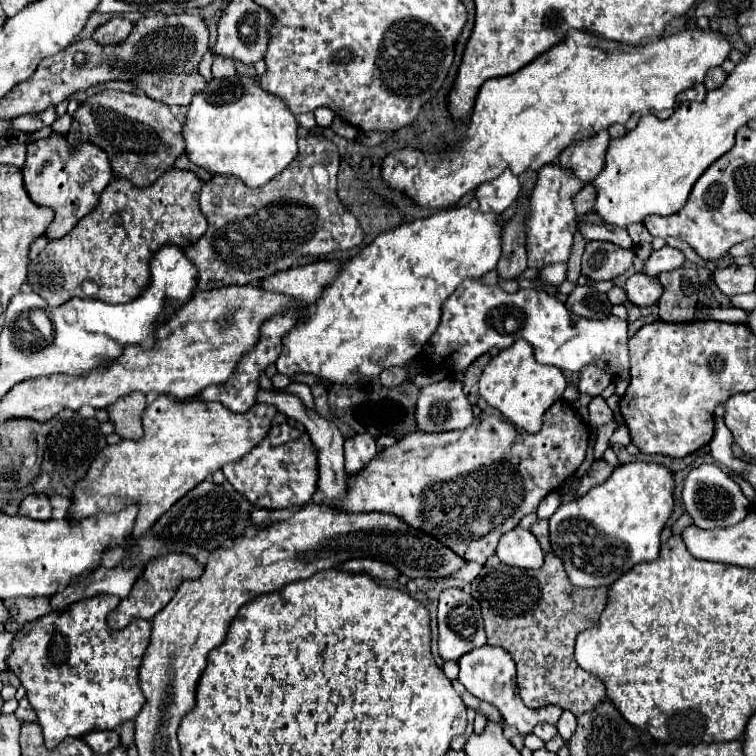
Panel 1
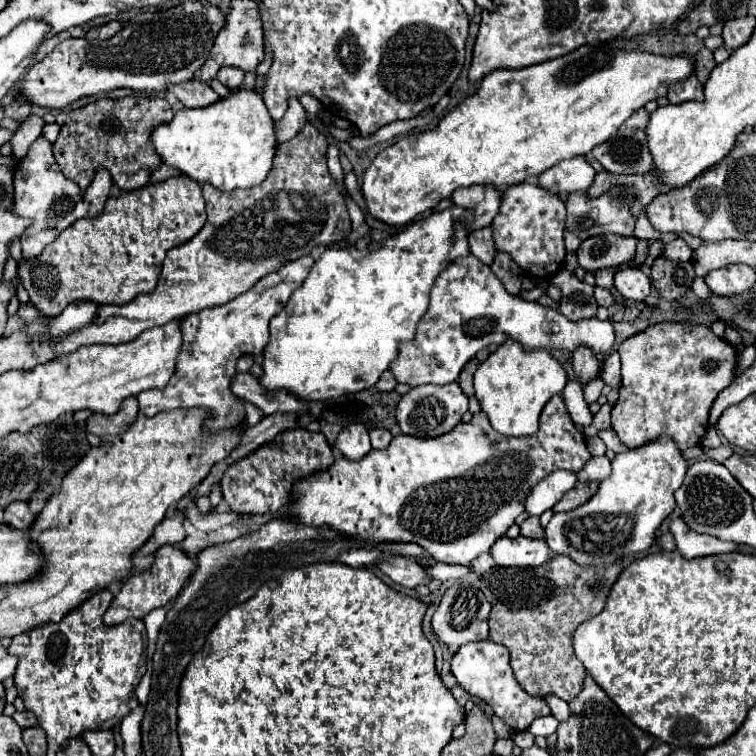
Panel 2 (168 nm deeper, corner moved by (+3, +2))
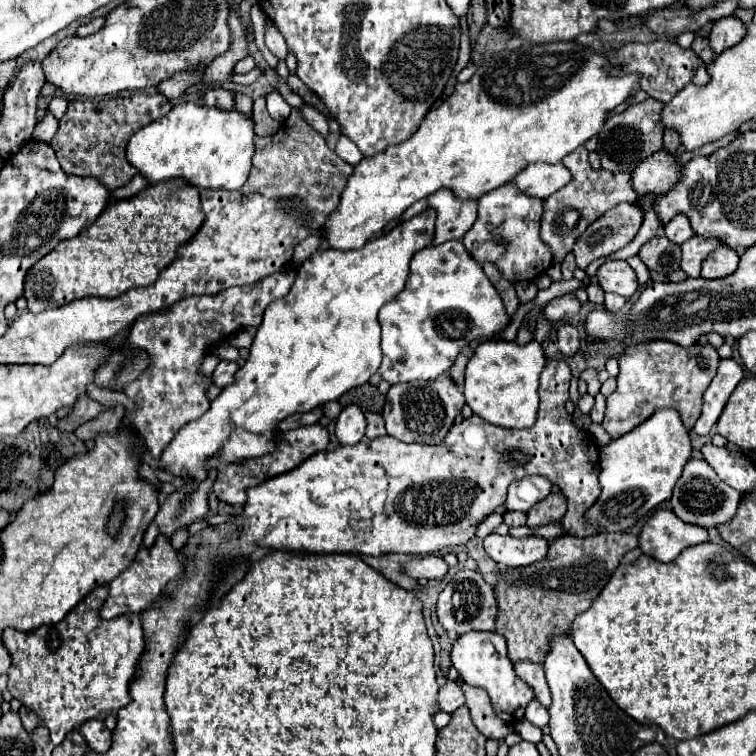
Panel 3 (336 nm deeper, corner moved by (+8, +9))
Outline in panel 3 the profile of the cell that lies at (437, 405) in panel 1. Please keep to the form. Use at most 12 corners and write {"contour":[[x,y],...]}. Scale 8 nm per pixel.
{"contour":[[450,374],[394,384],[388,436],[440,444],[464,406]]}

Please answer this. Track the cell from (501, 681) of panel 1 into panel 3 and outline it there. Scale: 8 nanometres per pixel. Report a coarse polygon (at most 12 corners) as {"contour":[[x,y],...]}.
{"contour":[[466,632],[450,658],[516,724],[534,692],[516,676],[504,636]]}

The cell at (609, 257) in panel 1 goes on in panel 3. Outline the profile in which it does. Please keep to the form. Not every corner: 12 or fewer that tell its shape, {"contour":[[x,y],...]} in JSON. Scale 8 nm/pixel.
{"contour":[[638,202],[618,204],[574,244],[578,268],[610,256],[642,226]]}

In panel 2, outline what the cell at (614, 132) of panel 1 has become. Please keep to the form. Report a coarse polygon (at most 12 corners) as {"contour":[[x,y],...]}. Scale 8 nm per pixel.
{"contour":[[635,111],[593,149],[611,173],[649,173],[649,111]]}

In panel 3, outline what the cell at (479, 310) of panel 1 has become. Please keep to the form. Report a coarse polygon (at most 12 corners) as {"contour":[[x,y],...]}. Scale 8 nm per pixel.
{"contour":[[460,240],[410,262],[380,310],[380,376],[434,380],[508,328]]}

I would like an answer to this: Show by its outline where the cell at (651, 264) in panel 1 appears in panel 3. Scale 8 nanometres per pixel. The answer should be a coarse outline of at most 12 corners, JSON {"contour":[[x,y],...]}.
{"contour":[[676,216],[664,226],[668,240],[684,244],[692,238],[686,216]]}

